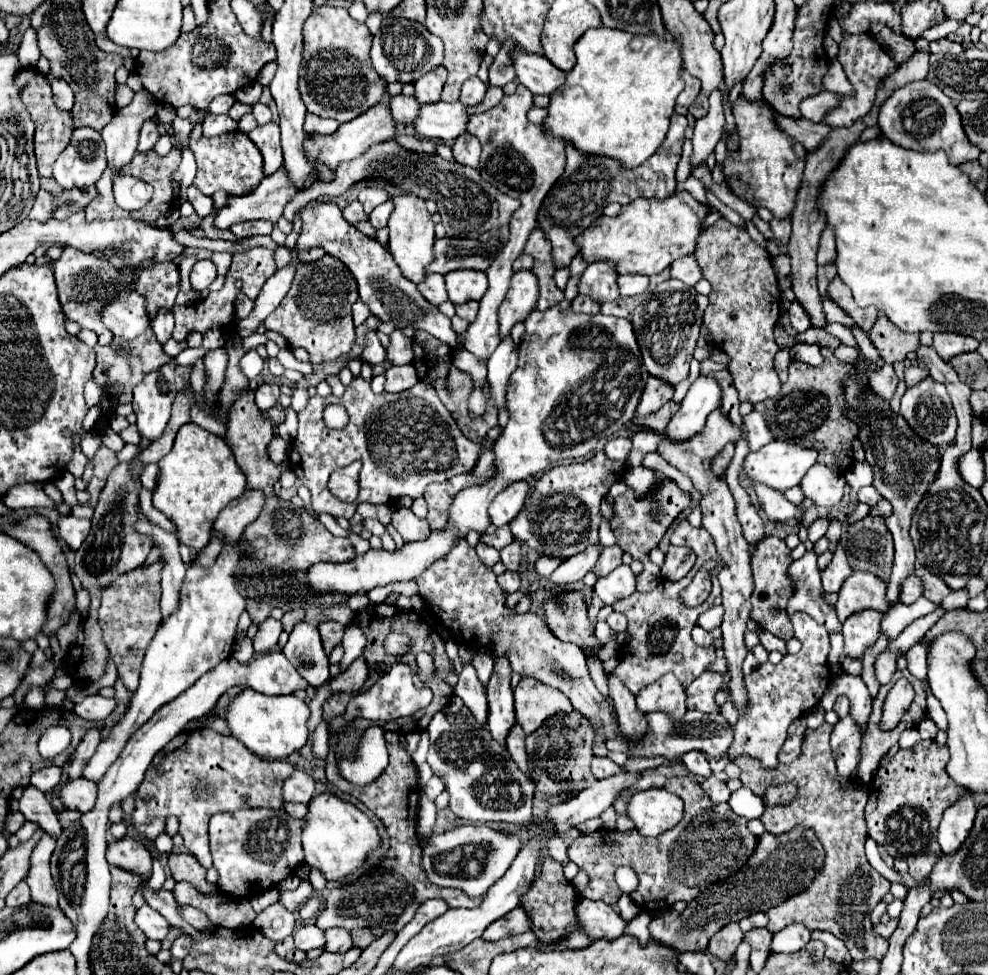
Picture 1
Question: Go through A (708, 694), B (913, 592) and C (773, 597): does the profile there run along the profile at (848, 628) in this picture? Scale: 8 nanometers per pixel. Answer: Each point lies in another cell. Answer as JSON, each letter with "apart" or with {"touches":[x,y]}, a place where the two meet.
{"A":"apart","B":"apart","C":"apart"}

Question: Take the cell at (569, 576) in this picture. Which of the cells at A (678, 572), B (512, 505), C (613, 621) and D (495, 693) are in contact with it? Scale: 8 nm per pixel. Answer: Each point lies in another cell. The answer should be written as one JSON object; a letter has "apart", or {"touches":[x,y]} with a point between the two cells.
{"A":"apart","B":"apart","C":"apart","D":"apart"}

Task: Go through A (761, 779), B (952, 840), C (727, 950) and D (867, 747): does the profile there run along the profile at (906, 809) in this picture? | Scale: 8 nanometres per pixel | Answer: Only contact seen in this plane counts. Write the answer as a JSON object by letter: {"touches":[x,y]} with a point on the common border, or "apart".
{"A":{"touches":[864,812]},"B":{"touches":[941,820]},"C":"apart","D":{"touches":[873,776]}}

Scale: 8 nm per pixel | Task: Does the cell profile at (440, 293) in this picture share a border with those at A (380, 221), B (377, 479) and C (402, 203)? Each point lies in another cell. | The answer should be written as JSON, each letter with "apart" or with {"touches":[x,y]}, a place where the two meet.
{"A":"apart","B":"apart","C":{"touches":[423,278]}}

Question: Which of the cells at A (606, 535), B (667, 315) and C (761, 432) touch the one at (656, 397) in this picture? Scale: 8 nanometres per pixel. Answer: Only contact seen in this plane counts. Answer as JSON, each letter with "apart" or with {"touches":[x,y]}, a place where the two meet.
{"A":"apart","B":{"touches":[663,380]},"C":"apart"}

